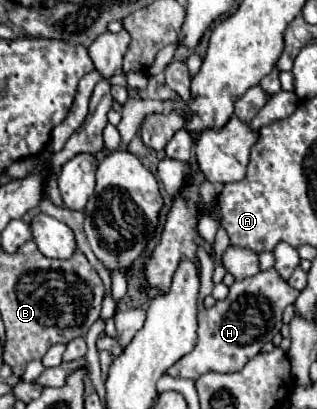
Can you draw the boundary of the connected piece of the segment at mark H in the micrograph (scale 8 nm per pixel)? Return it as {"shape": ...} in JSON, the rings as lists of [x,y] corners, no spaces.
{"shape":[[[266,270],[252,278],[234,282],[230,286],[230,294],[226,300],[216,302],[212,308],[202,308],[198,314],[198,342],[192,352],[180,358],[170,370],[170,376],[176,378],[192,378],[196,380],[200,374],[212,372],[240,372],[244,364],[254,358],[266,342],[272,342],[274,334],[280,332],[282,312],[286,306],[294,304],[300,292],[288,286],[278,272]]]}

